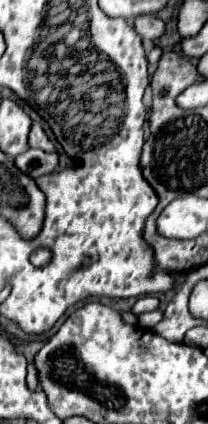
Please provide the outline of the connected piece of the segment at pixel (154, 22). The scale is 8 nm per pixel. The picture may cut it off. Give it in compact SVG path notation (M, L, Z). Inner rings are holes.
M138 16L134 20L134 28L136 28L136 32L140 34L142 40L152 42L152 40L156 40L156 38L160 38L164 34L166 24L158 16Z

